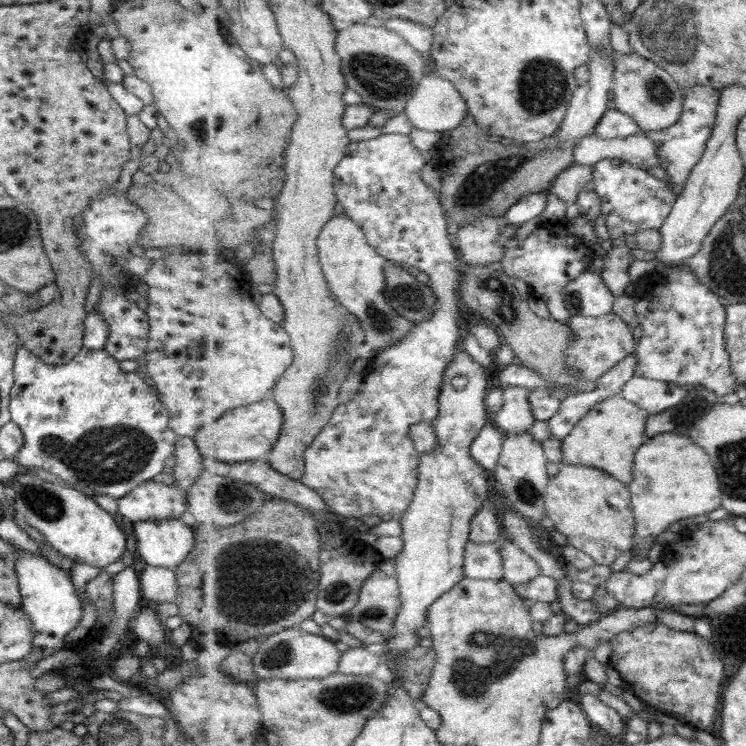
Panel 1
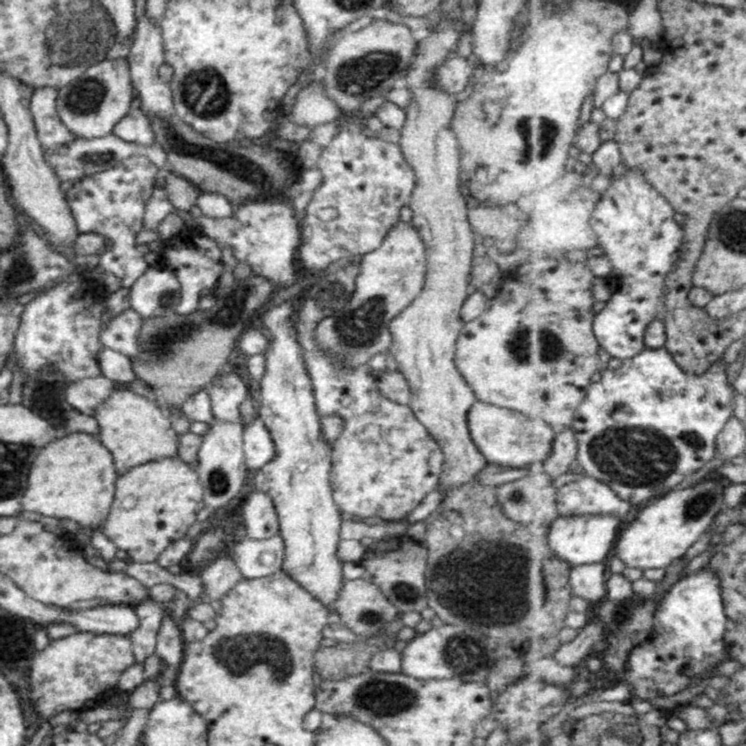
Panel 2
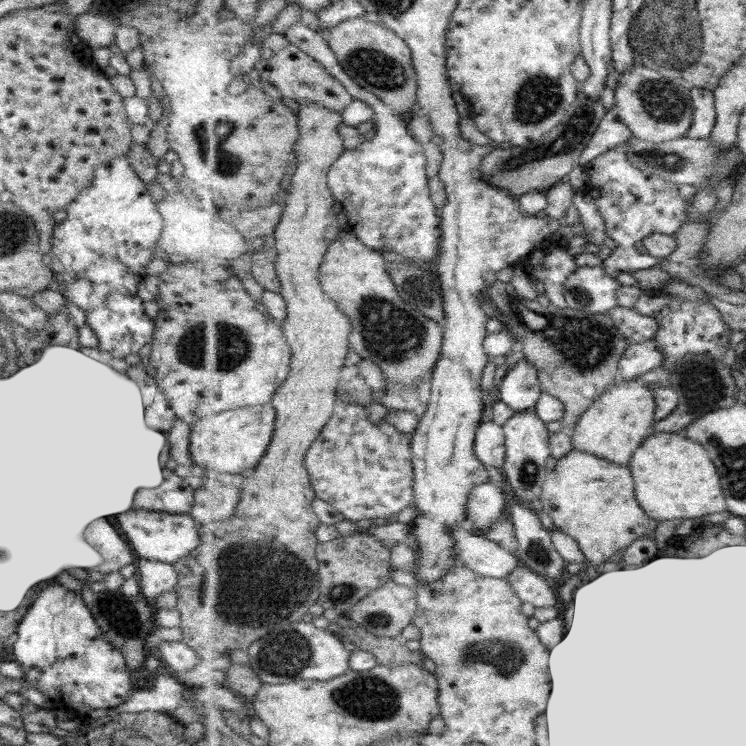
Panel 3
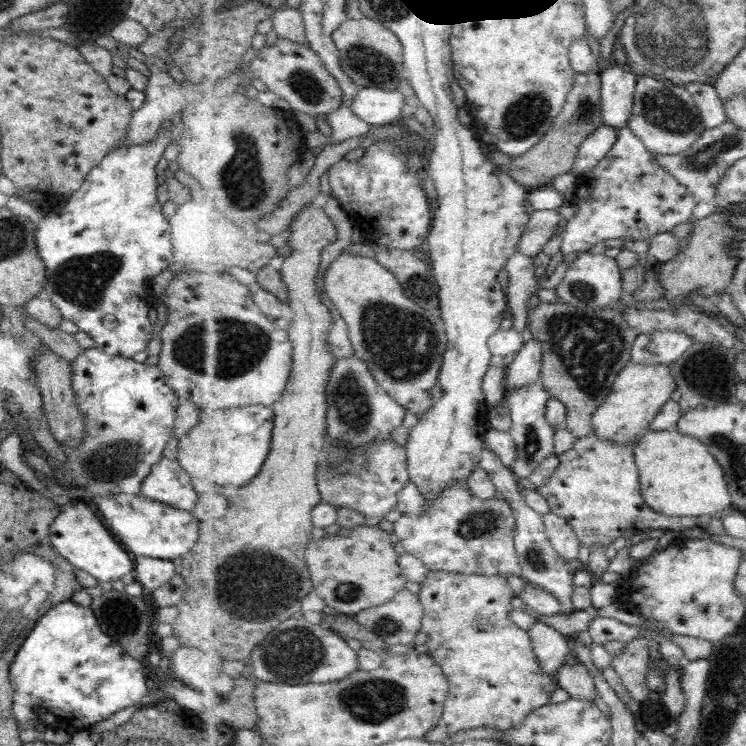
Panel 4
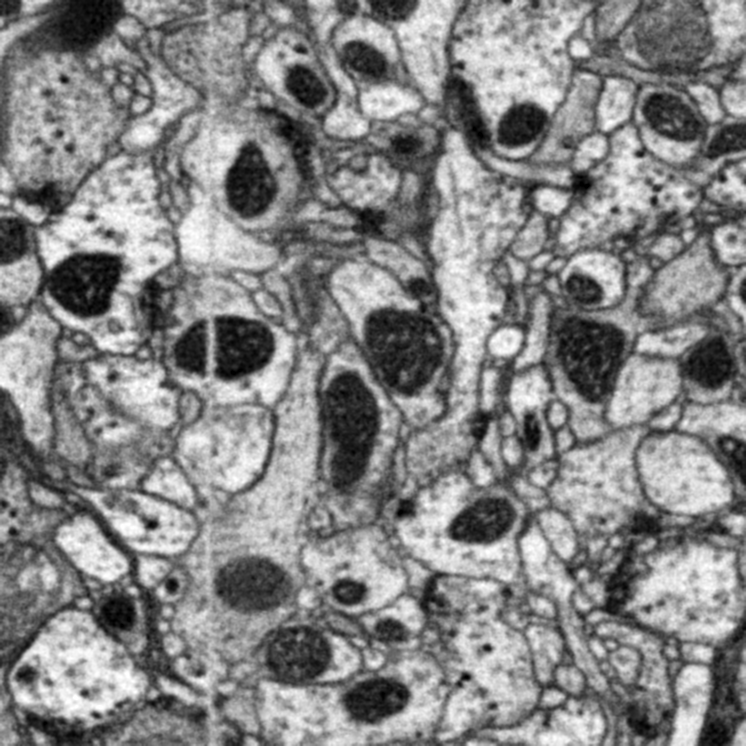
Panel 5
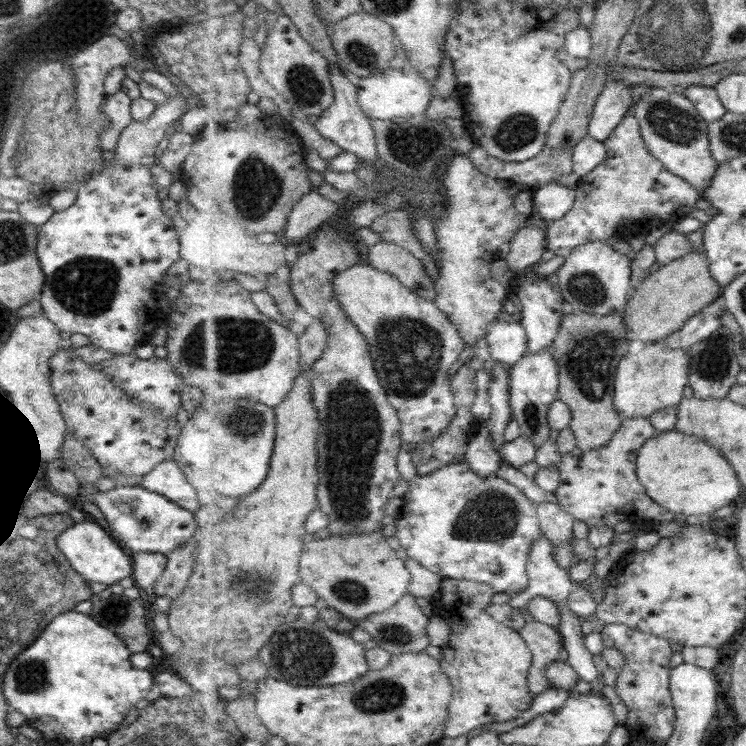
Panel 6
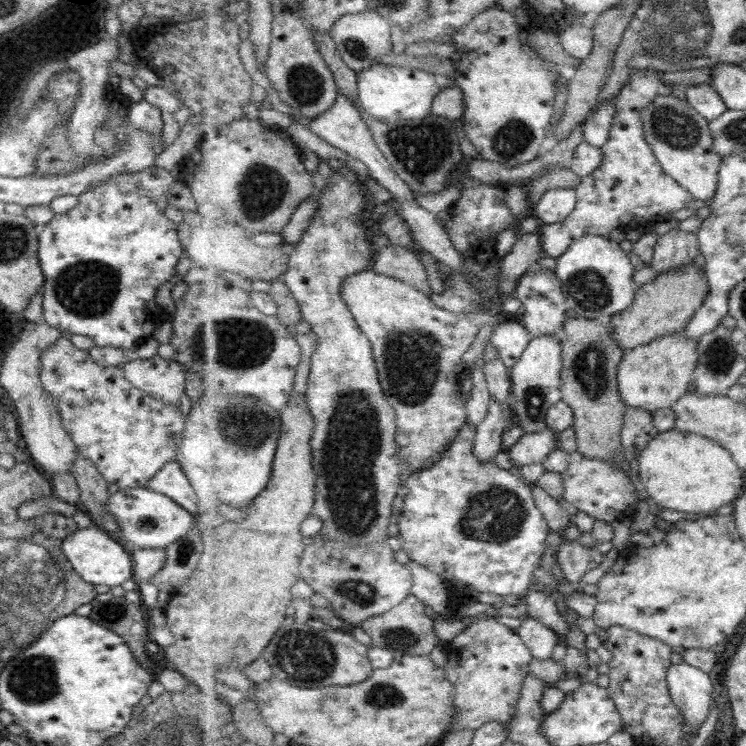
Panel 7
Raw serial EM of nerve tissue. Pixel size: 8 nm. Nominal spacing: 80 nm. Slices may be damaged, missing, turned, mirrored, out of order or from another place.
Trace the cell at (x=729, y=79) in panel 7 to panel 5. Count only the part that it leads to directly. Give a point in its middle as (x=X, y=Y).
(x=741, y=100)

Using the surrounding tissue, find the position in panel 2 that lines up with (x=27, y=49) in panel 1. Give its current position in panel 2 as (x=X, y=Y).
(x=718, y=49)

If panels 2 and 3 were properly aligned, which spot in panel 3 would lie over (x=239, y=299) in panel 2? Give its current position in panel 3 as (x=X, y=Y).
(x=506, y=299)

